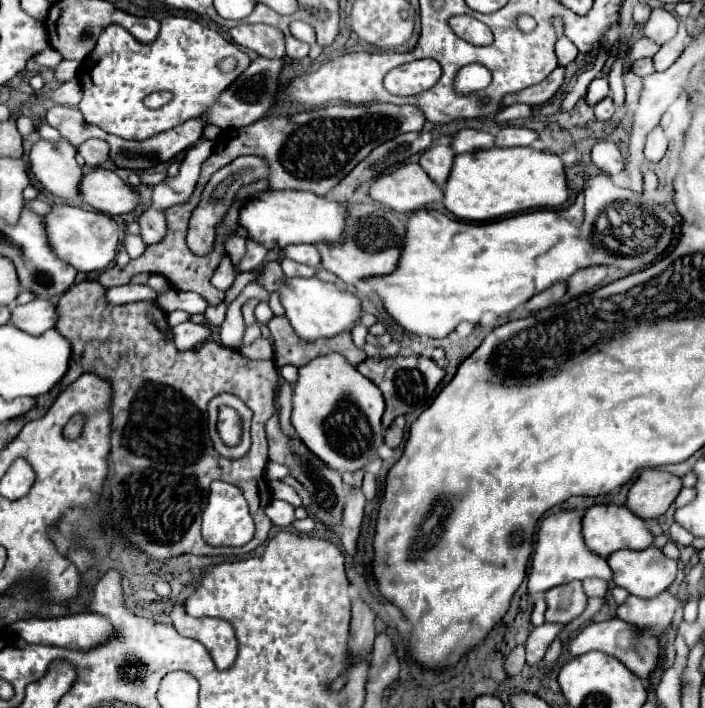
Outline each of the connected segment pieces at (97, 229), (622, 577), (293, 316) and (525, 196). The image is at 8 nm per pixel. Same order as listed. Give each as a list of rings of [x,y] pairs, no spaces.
[[[67,203],[53,205],[53,211],[45,215],[47,235],[51,241],[51,247],[63,261],[73,265],[77,271],[103,271],[117,255],[119,249],[119,227],[111,215],[99,213],[99,211],[85,211]]]
[[[653,545],[643,551],[631,551],[631,549],[615,551],[607,557],[607,563],[613,571],[613,583],[619,587],[625,587],[631,595],[637,595],[643,599],[651,599],[663,593],[675,581],[675,575],[677,575],[677,561],[665,557],[663,551]]]
[[[317,277],[287,279],[287,283],[279,291],[281,291],[281,303],[285,307],[287,319],[291,321],[291,327],[305,341],[335,337],[343,331],[351,331],[359,323],[363,313],[361,301],[353,293],[339,291],[335,283],[325,283]]]
[[[493,147],[457,155],[443,195],[445,207],[465,221],[493,221],[529,209],[555,209],[567,199],[569,189],[561,157],[533,147]]]

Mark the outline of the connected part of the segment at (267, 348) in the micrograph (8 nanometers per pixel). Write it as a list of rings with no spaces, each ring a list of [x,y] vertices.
[[[259,337],[253,343],[243,345],[239,349],[239,353],[243,353],[245,357],[251,357],[251,359],[273,359],[273,345],[269,339]]]

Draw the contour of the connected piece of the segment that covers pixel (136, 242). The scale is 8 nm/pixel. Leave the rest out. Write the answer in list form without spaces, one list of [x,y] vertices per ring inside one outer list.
[[[127,235],[127,237],[125,237],[125,249],[127,249],[127,253],[129,253],[131,259],[141,257],[143,251],[145,251],[143,239],[141,239],[139,235]]]

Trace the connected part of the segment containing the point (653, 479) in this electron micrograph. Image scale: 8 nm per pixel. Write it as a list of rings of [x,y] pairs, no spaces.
[[[645,469],[629,489],[627,505],[635,515],[655,519],[669,509],[679,491],[681,477],[661,469]]]

